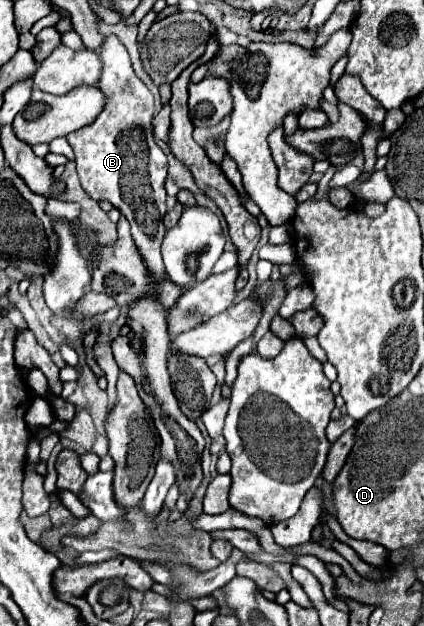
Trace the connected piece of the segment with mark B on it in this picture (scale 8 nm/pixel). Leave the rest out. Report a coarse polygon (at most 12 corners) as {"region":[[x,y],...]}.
{"region":[[115,35],[103,113],[73,131],[83,189],[111,201],[161,277],[167,155]]}

